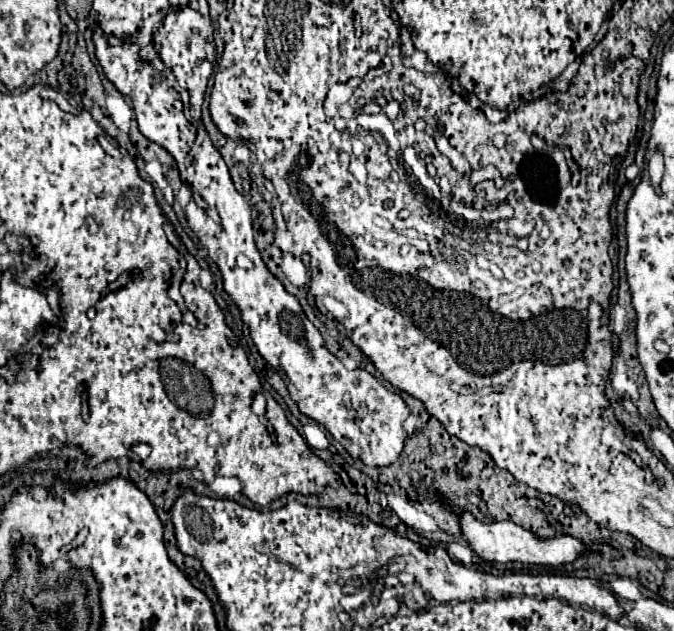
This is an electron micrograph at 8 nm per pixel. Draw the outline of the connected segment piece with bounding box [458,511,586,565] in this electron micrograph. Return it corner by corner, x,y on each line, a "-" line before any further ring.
462,511
458,515
462,537
468,541
468,545
474,549
474,553
486,561
520,561
520,563
542,563
542,565
562,565
572,563
578,553
586,549
586,545
570,535
558,535
550,539
538,539
534,533
522,529
520,525
512,521
494,521
494,523
482,523
478,521
470,511

